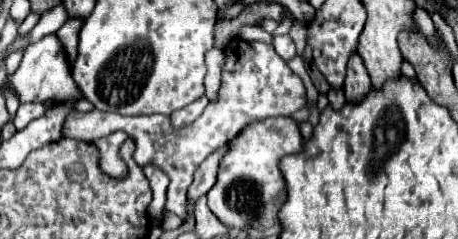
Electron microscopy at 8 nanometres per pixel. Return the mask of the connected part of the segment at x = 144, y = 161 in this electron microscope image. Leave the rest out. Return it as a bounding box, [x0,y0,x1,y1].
[65,37,307,221]

